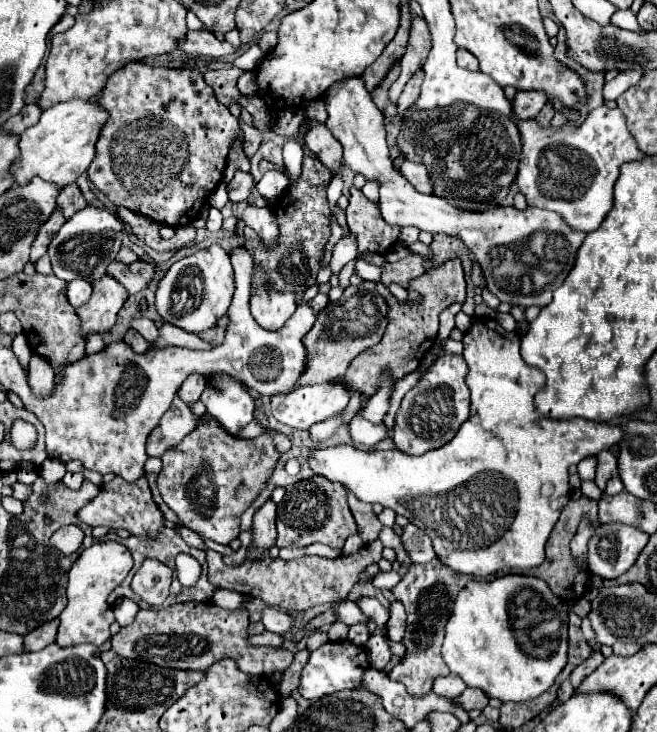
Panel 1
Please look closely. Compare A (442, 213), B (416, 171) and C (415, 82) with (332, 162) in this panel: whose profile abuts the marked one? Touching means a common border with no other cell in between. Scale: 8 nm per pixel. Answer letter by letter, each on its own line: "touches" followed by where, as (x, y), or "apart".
A: touches (336, 139)
B: apart
C: apart

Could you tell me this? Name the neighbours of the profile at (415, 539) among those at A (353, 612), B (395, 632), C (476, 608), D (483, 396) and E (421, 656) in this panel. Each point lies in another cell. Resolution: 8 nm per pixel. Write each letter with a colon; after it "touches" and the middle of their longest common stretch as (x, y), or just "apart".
A: apart
B: apart
C: apart
D: touches (428, 536)
E: touches (424, 562)

